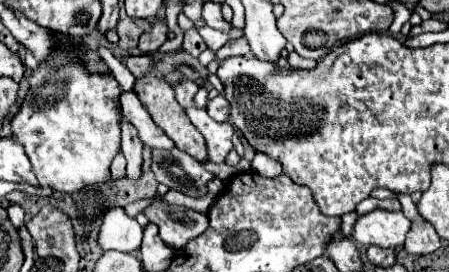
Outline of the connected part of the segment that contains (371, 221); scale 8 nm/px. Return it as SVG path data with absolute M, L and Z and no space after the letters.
M374 209L366 215L360 215L354 223L352 237L362 245L378 247L402 247L404 237L410 231L410 221L402 211L384 211Z

